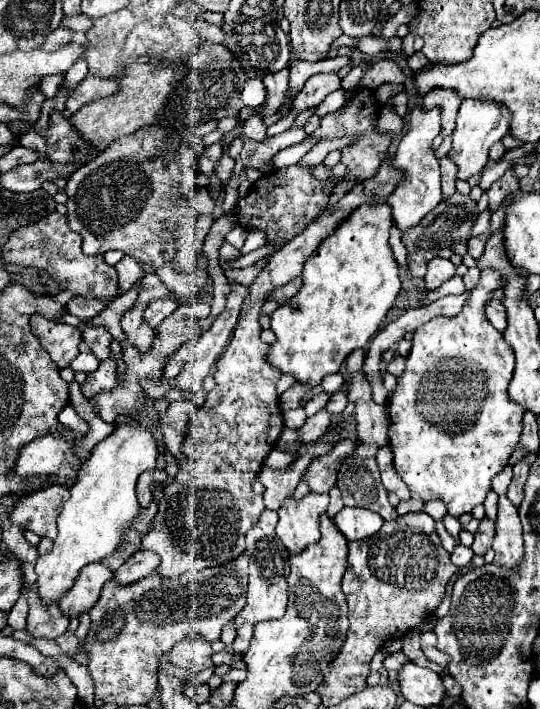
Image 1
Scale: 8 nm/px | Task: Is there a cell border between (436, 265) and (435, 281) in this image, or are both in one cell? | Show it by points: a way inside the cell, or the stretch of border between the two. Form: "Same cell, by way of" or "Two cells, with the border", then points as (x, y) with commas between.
Same cell, by way of (431, 273)

